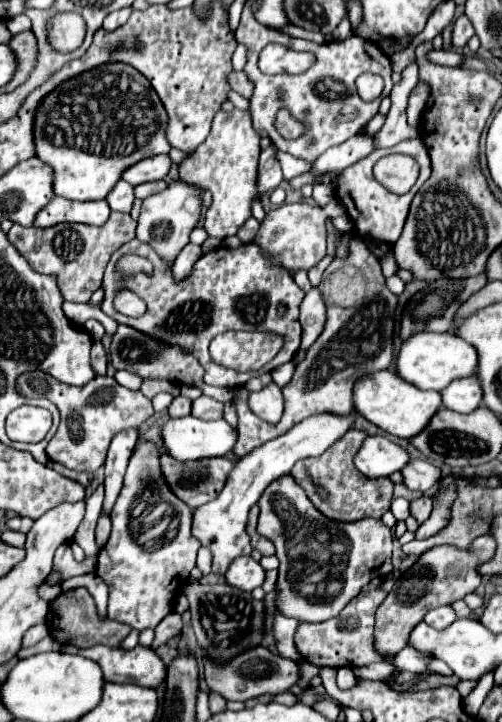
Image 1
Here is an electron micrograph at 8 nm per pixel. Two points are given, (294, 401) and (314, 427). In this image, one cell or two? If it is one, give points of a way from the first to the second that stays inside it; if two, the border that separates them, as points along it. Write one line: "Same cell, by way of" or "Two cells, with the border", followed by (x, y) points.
Two cells, with the border (273, 439), (282, 436), (293, 426), (299, 425), (299, 422), (315, 417), (317, 414), (334, 414), (336, 417), (347, 417), (349, 414), (352, 414)

